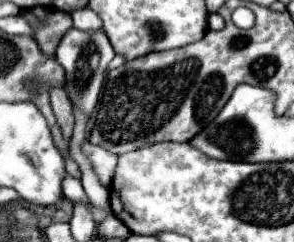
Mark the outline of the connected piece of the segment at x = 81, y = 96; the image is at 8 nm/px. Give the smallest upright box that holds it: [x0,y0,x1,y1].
[55,29,115,119]

